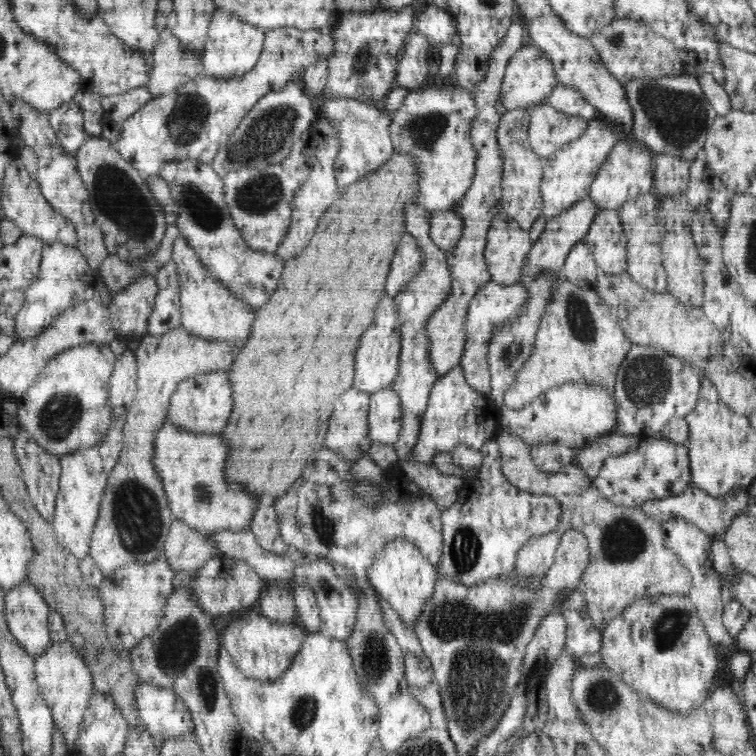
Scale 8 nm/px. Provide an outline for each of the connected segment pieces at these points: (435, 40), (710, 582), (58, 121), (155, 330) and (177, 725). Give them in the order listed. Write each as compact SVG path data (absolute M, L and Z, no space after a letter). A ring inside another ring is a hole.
M430 3L422 5L418 10L415 31L425 34L429 42L436 47L448 44L448 40L453 37L456 38L458 47L461 42L457 19L454 19L446 9Z
M672 517L672 520L661 521L661 527L665 534L667 547L680 559L689 570L692 585L689 591L689 598L694 608L696 608L699 620L703 621L703 626L707 630L712 644L719 644L724 647L732 646L735 638L726 631L722 623L724 611L724 592L721 589L721 580L716 574L716 569L712 560L710 544L712 538L702 532L694 523L684 520L682 517Z
M65 102L49 114L49 122L62 147L74 154L91 139L84 131L83 110L74 102Z
M168 261L155 274L158 282L158 298L154 310L146 323L147 334L164 334L181 324L181 302L179 301L179 278L176 263Z
M150 683L134 684L135 687L135 714L143 720L144 726L154 739L169 739L172 737L186 737L195 735L195 725L192 723L192 714L184 701L170 689L160 688Z

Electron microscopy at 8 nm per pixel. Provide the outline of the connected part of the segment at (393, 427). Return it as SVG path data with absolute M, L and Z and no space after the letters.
M392 388L373 392L369 396L369 437L377 443L393 445L401 429L401 404Z

